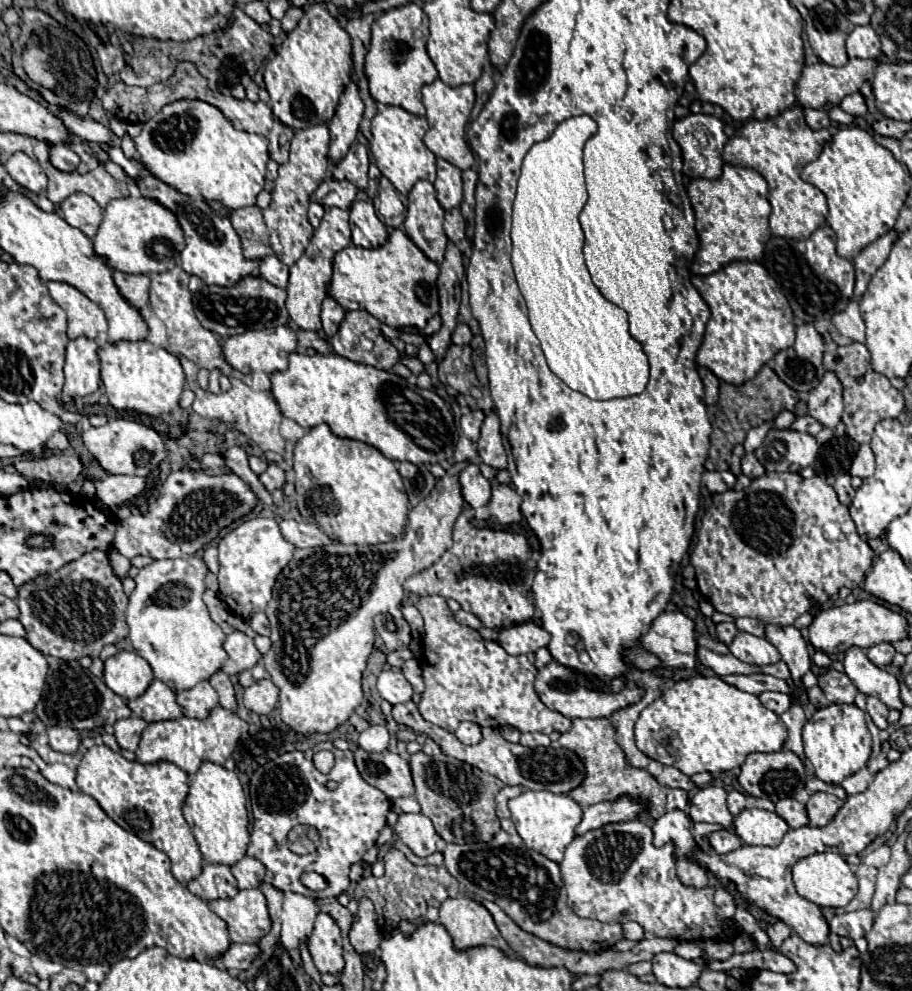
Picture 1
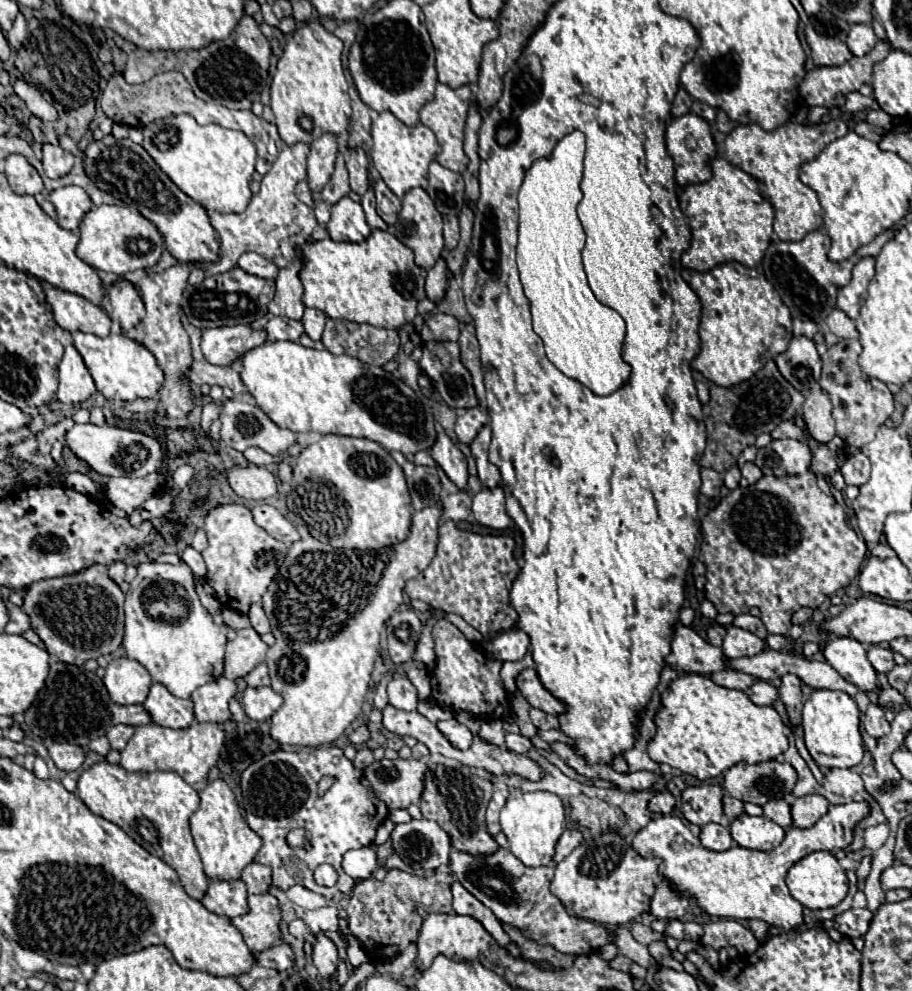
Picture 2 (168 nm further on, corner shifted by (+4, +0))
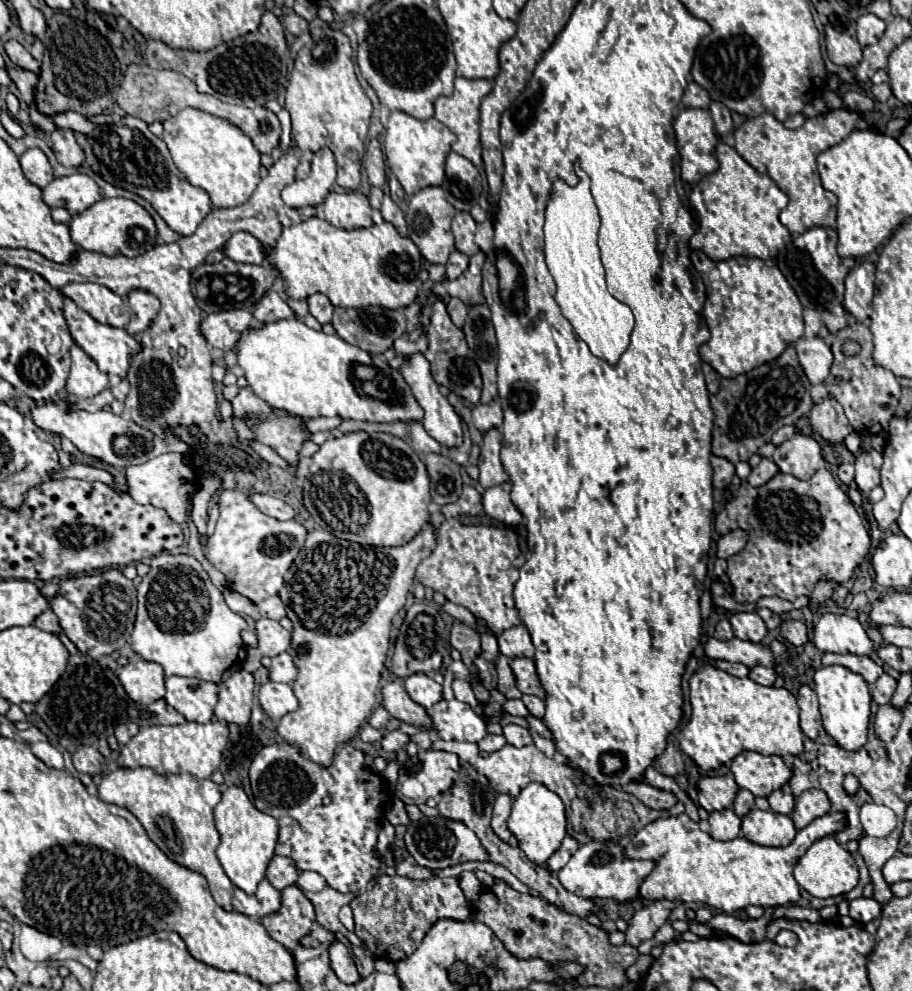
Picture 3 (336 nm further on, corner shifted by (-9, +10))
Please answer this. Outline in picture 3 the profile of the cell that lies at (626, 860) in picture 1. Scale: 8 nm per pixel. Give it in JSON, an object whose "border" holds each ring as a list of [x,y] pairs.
{"border":[[[612,839],[590,841],[582,845],[570,861],[558,871],[558,879],[566,891],[582,899],[608,899],[618,905],[628,905],[640,899],[640,885],[652,873],[654,861],[640,861],[626,857],[626,847]]]}

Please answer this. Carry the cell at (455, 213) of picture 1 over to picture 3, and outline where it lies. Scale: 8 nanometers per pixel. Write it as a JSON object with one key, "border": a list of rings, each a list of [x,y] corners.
{"border":[[[468,211],[456,213],[456,217],[452,221],[452,233],[454,233],[454,239],[456,239],[458,251],[462,251],[466,255],[474,255],[478,251],[478,245],[474,243],[476,221],[472,219],[472,215]]]}

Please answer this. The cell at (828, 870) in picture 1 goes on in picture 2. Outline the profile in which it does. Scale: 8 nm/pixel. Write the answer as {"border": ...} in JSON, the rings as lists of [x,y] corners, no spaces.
{"border":[[[815,851],[797,861],[787,873],[787,887],[791,895],[807,909],[827,909],[841,903],[847,895],[847,875],[829,851]]]}

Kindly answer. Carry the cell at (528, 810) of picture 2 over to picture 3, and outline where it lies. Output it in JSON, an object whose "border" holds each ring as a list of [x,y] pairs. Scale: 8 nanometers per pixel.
{"border":[[[530,783],[520,791],[518,797],[514,797],[508,829],[516,835],[518,847],[526,853],[530,861],[546,863],[566,837],[566,811],[562,799],[554,791],[546,789],[546,785]]]}

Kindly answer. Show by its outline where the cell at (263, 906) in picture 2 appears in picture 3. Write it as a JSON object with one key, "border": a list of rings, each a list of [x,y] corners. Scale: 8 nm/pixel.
{"border":[[[296,885],[282,889],[280,895],[280,909],[266,915],[262,919],[262,925],[274,941],[292,951],[298,945],[300,937],[310,933],[310,927],[314,923],[314,907]]]}

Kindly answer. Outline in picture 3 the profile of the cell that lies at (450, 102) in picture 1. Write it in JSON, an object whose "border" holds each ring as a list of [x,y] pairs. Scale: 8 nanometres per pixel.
{"border":[[[456,77],[454,79],[454,93],[450,97],[438,97],[434,103],[434,117],[444,123],[456,137],[458,141],[452,145],[452,151],[458,155],[466,157],[472,161],[476,167],[482,167],[482,149],[480,149],[480,103],[484,95],[488,95],[492,89],[492,81],[488,79],[464,79]]]}

